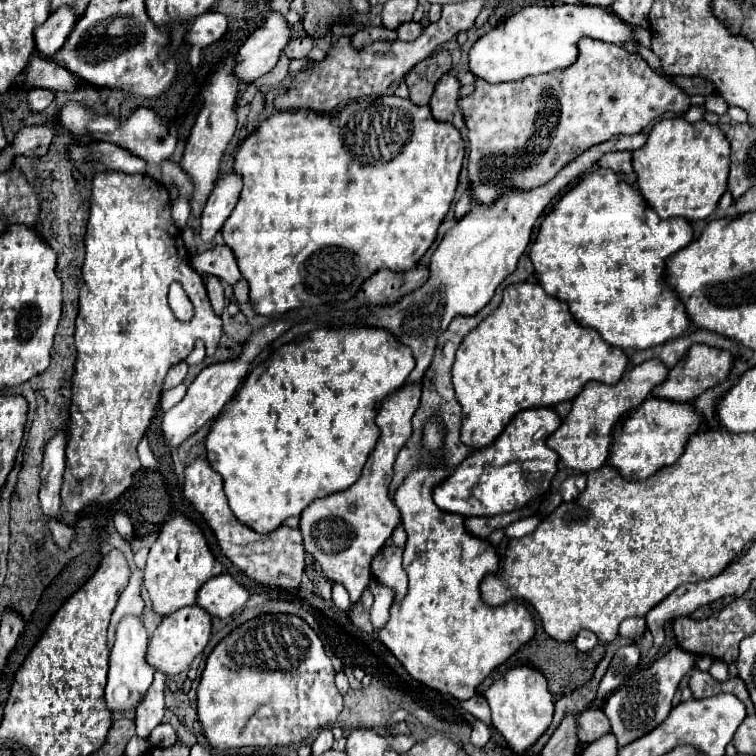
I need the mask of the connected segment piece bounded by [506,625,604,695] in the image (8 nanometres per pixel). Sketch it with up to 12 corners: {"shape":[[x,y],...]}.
{"shape":[[538,625],[506,667],[530,665],[552,695],[568,695],[592,679],[604,643],[580,653],[552,641]]}

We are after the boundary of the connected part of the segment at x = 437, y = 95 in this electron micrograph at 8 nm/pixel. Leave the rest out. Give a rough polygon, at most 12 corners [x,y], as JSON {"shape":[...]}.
{"shape":[[446,73],[436,83],[430,109],[438,121],[464,129],[458,107],[462,85]]}

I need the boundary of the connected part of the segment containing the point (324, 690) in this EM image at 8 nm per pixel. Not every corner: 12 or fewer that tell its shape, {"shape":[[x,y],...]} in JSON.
{"shape":[[262,615],[206,659],[216,751],[302,745],[342,711],[296,615]]}

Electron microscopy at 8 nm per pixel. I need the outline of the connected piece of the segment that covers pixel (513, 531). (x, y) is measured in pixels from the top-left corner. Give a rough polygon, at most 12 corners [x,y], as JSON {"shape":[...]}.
{"shape":[[538,516],[520,519],[508,525],[508,537],[524,537],[540,522]]}

